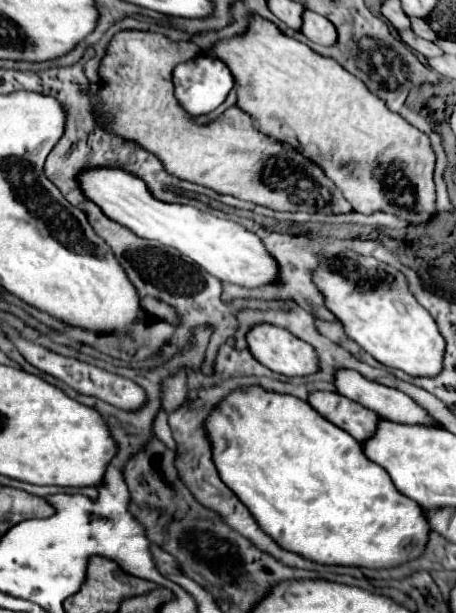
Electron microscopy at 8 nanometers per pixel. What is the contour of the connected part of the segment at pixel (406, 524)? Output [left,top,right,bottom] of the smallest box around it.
[209,388,429,568]

